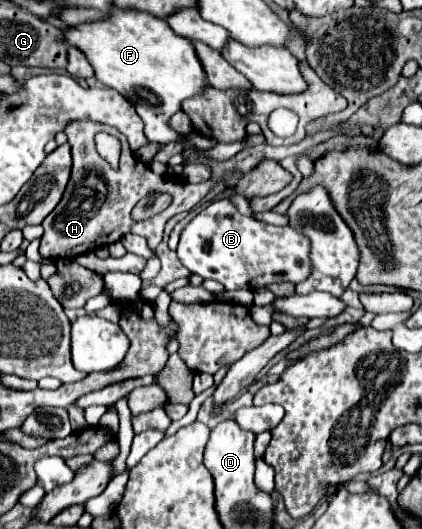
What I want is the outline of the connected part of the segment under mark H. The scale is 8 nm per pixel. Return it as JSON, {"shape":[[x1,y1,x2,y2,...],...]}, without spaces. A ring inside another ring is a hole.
{"shape":[[73,121,65,127,65,133,69,137,69,143,73,147,73,173,69,179,69,185,65,189,65,195,57,209,43,221,45,233,41,237,41,249,39,253,43,257,51,259,65,259,65,257,77,257,89,251,95,251,97,247,105,247,111,243,117,243,123,235,127,233,137,233,143,235,149,241,149,247,155,249,163,237,163,227,165,223,181,213,181,211,191,211,199,201,207,199,211,189,215,187,213,181,203,181,199,185,191,185,187,181,179,181,173,177,163,177,155,175,149,165,139,161,133,151,127,145,125,137,117,137,121,141,121,157,119,157,119,169,111,169,111,165,97,153,95,149,95,133,97,131,107,131,117,137,117,129,93,123,93,121],[91,175,97,175,99,181,103,181,101,191,95,187,95,181],[151,191,161,191,169,193,173,197,171,205,161,211,161,217,151,217,145,221,133,221,131,211,137,205,139,199,143,199]]}

